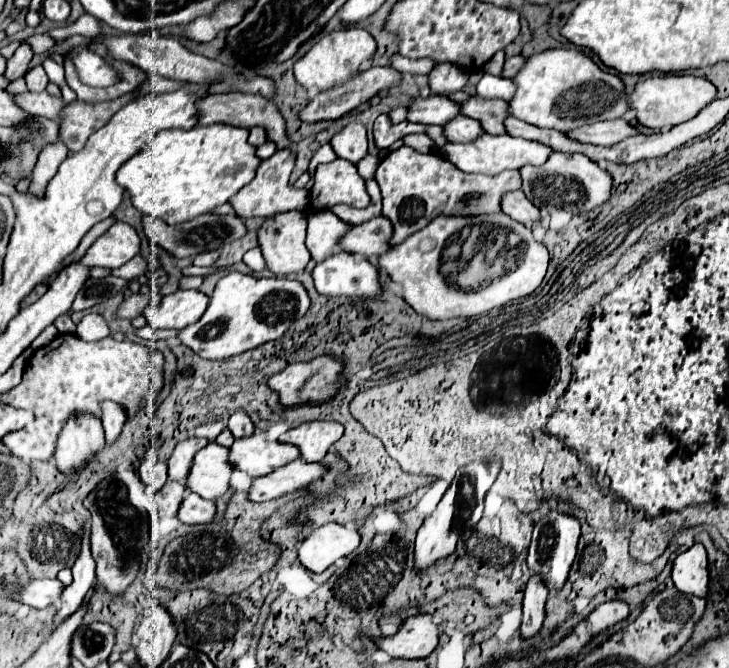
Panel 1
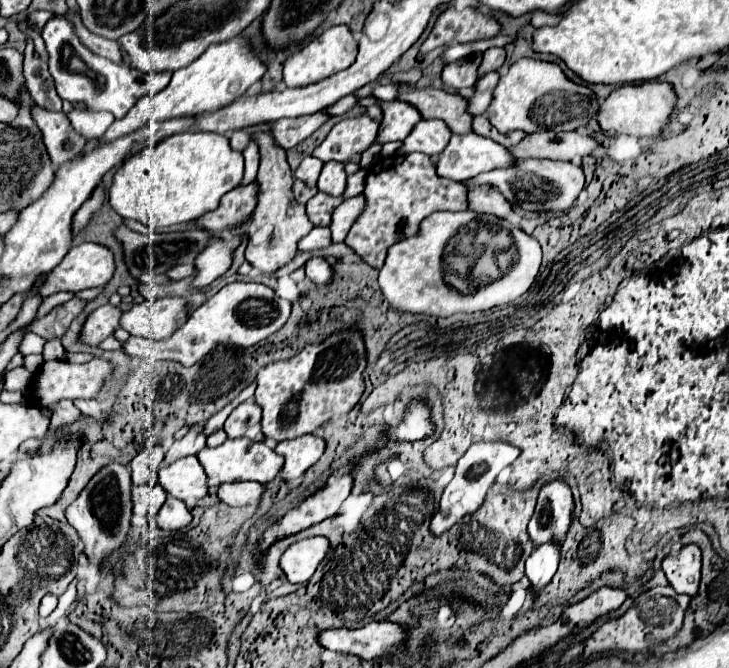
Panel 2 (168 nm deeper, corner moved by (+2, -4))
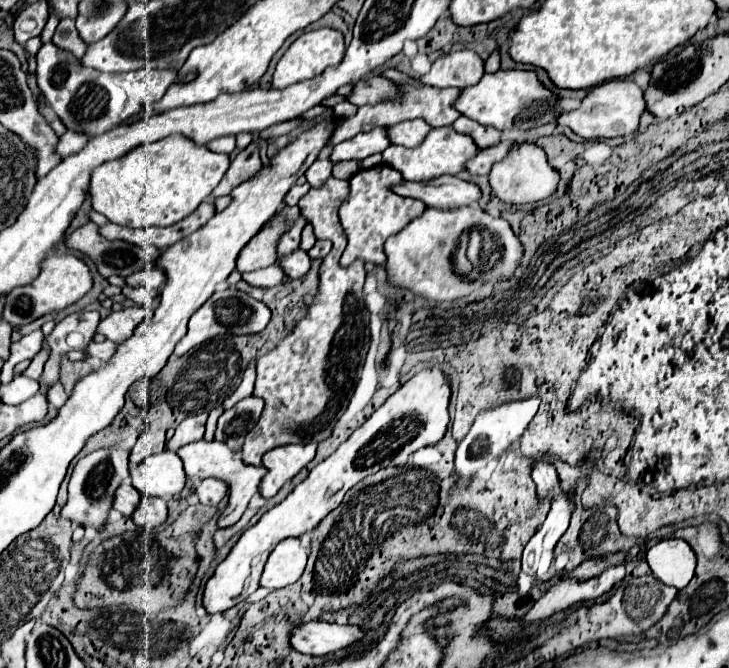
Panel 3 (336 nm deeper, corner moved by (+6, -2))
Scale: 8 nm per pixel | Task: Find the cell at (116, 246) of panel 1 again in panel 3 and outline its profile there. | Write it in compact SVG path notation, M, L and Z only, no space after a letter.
M50 253L46 257L46 261L40 265L40 273L32 283L16 287L6 295L2 321L10 323L12 327L28 325L52 311L60 311L60 309L76 303L80 297L84 297L90 291L90 287L92 287L90 269L76 255Z

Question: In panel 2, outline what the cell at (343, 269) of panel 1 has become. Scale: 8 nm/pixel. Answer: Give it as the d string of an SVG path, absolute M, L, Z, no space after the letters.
M314 257L306 263L306 277L312 279L318 287L324 287L332 281L334 277L334 269L330 267L330 263L322 257Z

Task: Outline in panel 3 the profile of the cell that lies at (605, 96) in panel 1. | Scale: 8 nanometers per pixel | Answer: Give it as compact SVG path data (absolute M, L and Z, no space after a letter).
M510 69L510 71L498 71L494 75L486 73L476 85L462 89L458 99L454 101L454 109L458 109L458 113L482 125L496 127L498 131L532 129L532 127L546 125L558 117L556 101L558 97L540 85L534 71Z

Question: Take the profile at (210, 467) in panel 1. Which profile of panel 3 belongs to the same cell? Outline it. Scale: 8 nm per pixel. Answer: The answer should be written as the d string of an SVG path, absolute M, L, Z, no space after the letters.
M172 451L150 455L140 465L130 469L130 479L140 495L172 499L184 489L186 473L180 457Z

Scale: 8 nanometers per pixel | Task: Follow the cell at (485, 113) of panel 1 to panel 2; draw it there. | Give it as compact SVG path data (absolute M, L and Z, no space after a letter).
M402 89L398 95L400 101L406 101L414 105L424 119L442 119L448 123L448 127L458 133L466 135L472 133L472 115L468 115L468 103L458 93L446 93L442 89Z

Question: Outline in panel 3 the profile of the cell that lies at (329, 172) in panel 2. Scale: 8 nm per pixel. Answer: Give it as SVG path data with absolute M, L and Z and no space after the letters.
M316 159L306 171L306 181L310 183L310 187L320 187L320 185L324 185L324 181L330 175L332 175L332 161L330 159Z

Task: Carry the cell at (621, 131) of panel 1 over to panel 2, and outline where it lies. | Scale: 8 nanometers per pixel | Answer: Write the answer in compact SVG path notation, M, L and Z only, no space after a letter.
M542 131L528 135L522 143L512 147L512 155L516 159L528 157L548 157L548 159L566 159L590 155L600 143L594 135L582 135L576 131Z

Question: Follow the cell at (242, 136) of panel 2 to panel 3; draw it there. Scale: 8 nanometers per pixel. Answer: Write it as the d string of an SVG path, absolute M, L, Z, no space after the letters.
M218 137L216 141L210 141L208 145L206 145L208 149L212 149L214 153L232 153L234 151L234 137Z

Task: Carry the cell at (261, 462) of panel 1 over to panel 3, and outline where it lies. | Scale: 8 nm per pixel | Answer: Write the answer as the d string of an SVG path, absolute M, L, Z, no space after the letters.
M196 441L192 445L184 445L176 451L178 457L182 457L182 463L184 463L184 471L186 471L186 477L188 479L196 479L196 481L202 481L206 477L216 477L216 479L222 479L230 485L230 499L228 499L228 507L222 511L222 515L218 517L218 529L226 529L230 525L234 525L242 513L246 511L248 507L248 501L252 499L252 495L258 491L258 485L264 477L264 467L254 467L254 465L244 465L240 459L236 459L234 451L228 449L226 443L220 443L220 441Z

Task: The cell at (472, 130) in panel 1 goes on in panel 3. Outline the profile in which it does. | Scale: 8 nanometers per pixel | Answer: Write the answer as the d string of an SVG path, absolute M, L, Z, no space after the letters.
M414 119L414 121L400 121L396 125L390 125L390 127L386 127L386 133L388 133L388 141L392 145L414 147L424 141L424 137L428 135L430 129L432 127L426 121Z

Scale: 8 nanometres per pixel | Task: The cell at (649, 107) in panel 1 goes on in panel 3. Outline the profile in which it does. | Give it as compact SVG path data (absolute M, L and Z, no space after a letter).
M612 79L604 81L582 99L582 105L576 111L562 113L558 117L560 125L570 127L576 135L584 139L602 139L602 137L624 137L636 131L638 117L644 113L644 95L642 89L630 79Z

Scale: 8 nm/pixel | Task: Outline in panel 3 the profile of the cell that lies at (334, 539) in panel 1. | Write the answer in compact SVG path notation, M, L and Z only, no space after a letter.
M284 539L270 553L260 577L260 587L282 589L300 579L308 559L308 549L300 539Z

